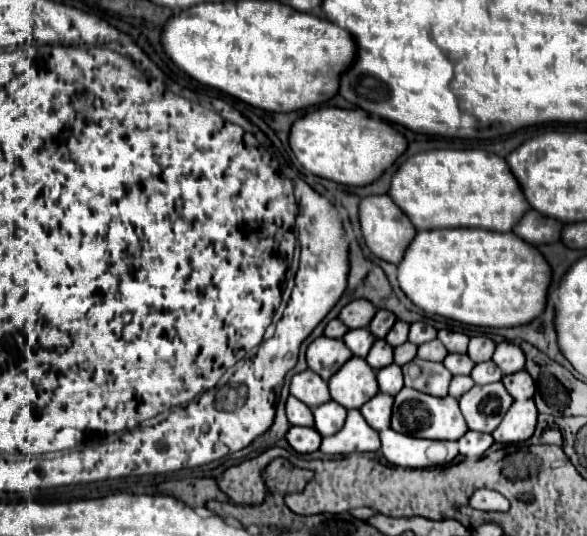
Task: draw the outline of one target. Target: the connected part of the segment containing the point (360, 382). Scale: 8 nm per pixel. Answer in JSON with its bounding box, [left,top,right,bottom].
[328,357,378,409]

